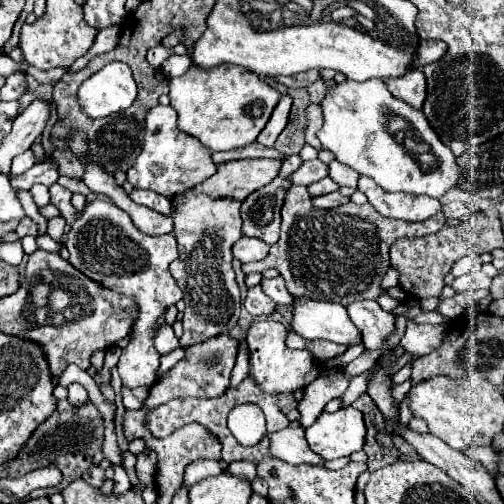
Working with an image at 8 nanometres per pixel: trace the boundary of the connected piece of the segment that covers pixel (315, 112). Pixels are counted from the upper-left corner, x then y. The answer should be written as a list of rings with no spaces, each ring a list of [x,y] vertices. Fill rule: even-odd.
[[[315,103],[309,104],[306,110],[306,118],[307,138],[305,138],[305,142],[307,142],[307,144],[311,144],[311,146],[313,146],[313,148],[317,148],[317,150],[323,150],[323,146],[321,146],[321,142],[319,142],[319,138],[317,138],[316,134],[323,125],[321,107]]]

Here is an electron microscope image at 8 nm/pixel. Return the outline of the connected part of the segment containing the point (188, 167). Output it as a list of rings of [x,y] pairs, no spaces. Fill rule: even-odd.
[[[155,106],[149,110],[147,116],[147,130],[145,130],[145,144],[141,156],[137,156],[133,168],[127,172],[127,180],[135,188],[147,188],[159,192],[167,198],[175,196],[177,192],[187,192],[213,176],[215,164],[211,160],[209,148],[205,148],[193,136],[181,132],[177,128],[177,112],[171,106]]]

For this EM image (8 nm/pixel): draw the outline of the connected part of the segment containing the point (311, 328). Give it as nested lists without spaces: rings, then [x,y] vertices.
[[[295,298],[293,330],[309,340],[329,340],[347,348],[363,342],[361,330],[349,320],[347,308],[333,302]]]

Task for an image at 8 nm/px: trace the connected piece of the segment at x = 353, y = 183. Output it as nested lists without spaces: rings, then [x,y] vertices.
[[[333,160],[333,162],[329,164],[329,176],[331,176],[339,186],[357,188],[357,178],[359,178],[359,174],[357,174],[353,168],[349,168],[347,164],[339,162],[339,160]]]

